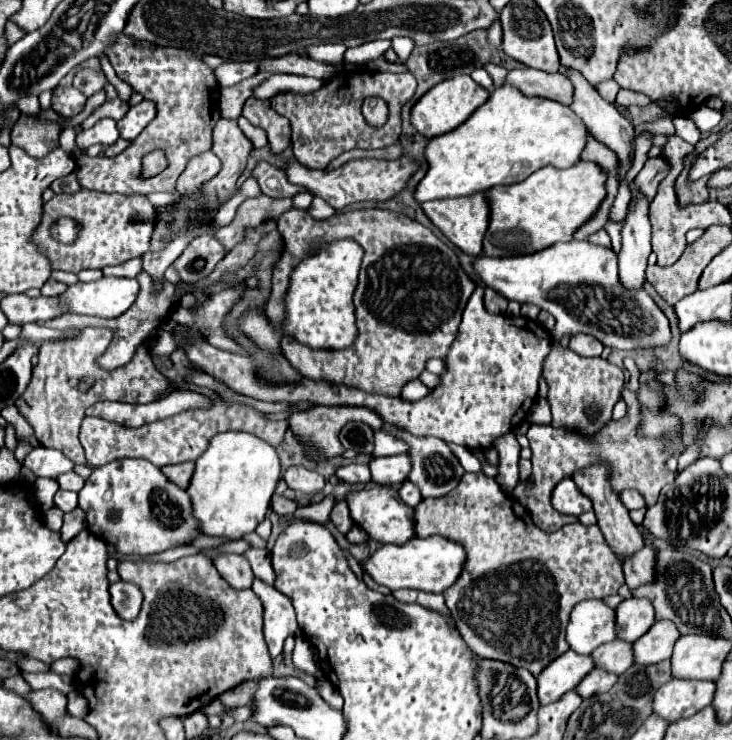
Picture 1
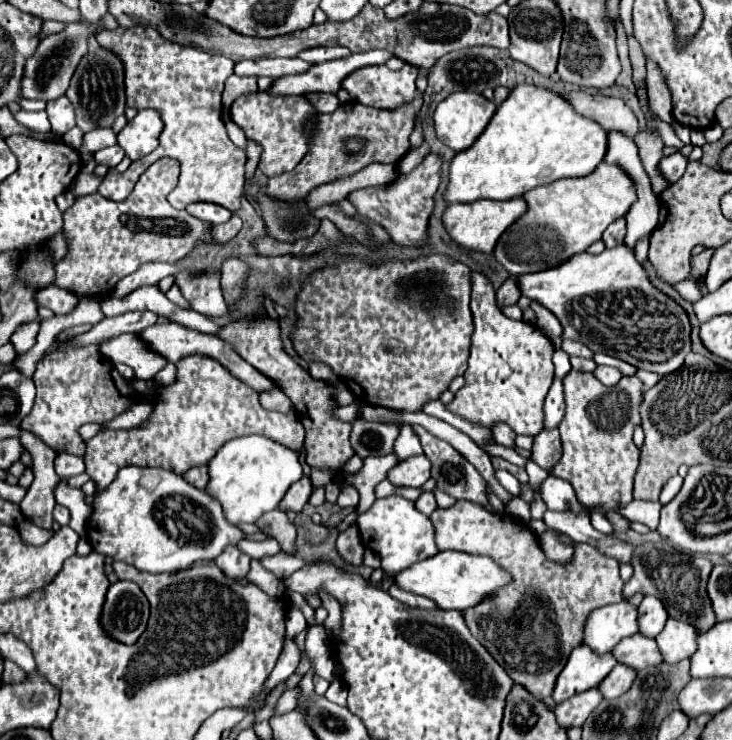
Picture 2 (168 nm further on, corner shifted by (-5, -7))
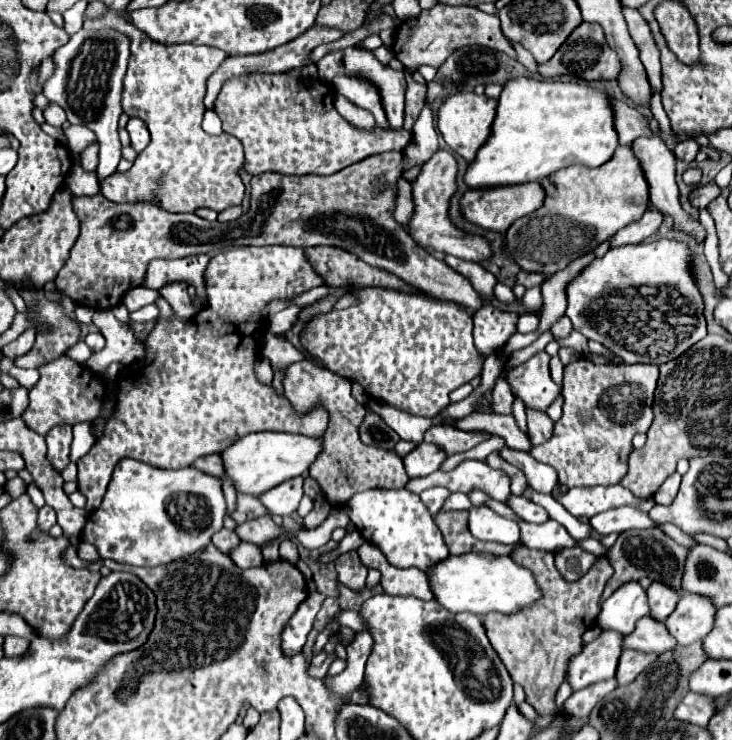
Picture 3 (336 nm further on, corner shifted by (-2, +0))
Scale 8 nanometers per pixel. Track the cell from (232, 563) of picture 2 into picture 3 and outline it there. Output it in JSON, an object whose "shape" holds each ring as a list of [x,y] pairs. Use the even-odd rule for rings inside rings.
{"shape":[[[225,528],[213,536],[213,544],[215,544],[223,554],[229,554],[231,548],[235,548],[239,542],[241,542],[239,536],[235,536],[235,532],[225,530]]]}

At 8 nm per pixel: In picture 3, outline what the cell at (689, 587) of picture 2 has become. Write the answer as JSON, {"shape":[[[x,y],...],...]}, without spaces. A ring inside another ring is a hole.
{"shape":[[[651,528],[651,530],[625,530],[625,532],[621,532],[617,542],[611,546],[607,558],[609,558],[611,566],[615,568],[615,574],[607,582],[603,598],[609,598],[619,586],[623,586],[631,580],[643,578],[643,574],[649,576],[653,582],[667,584],[667,586],[675,588],[677,592],[681,592],[681,580],[683,580],[687,550],[659,530]]]}

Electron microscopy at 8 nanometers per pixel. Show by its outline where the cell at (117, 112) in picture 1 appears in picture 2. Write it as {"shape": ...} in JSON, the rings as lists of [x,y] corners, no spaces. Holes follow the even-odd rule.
{"shape":[[[112,129],[90,131],[90,133],[84,133],[80,153],[96,153],[96,151],[110,147],[110,145],[116,145],[116,135]]]}

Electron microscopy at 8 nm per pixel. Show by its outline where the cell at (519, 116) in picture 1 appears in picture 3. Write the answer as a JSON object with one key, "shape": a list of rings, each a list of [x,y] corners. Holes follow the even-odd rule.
{"shape":[[[521,76],[509,80],[503,86],[501,98],[497,100],[497,116],[493,122],[493,130],[487,142],[477,150],[475,160],[467,164],[463,182],[475,190],[535,182],[537,178],[545,178],[573,164],[589,168],[601,166],[613,156],[615,148],[617,148],[617,132],[613,126],[613,110],[609,106],[609,96],[605,92],[583,84],[543,82]]]}

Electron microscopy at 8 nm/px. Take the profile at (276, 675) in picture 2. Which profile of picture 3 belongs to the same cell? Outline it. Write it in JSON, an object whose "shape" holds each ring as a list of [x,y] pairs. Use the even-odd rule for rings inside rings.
{"shape":[[[309,592],[309,596],[301,602],[299,610],[293,614],[293,618],[289,620],[289,624],[285,626],[283,634],[281,634],[281,650],[283,656],[295,656],[301,652],[305,638],[313,626],[315,614],[321,608],[321,602],[325,600],[325,594],[319,592]]]}

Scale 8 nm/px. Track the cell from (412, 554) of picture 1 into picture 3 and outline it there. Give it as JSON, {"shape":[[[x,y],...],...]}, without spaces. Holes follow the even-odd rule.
{"shape":[[[475,552],[449,556],[447,560],[443,560],[443,564],[435,564],[435,568],[427,570],[427,578],[435,600],[449,612],[471,612],[477,616],[485,616],[487,612],[511,614],[541,596],[533,574],[527,568],[511,562],[509,556]]]}

